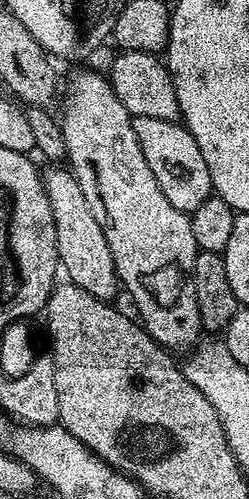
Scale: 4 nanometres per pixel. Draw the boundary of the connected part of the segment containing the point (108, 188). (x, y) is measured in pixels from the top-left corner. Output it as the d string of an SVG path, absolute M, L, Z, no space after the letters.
M83 71L66 80L62 92L64 113L59 113L58 119L62 138L66 142L67 167L78 186L82 186L82 194L90 205L90 214L94 214L95 221L102 228L106 246L110 246L110 254L114 258L117 281L123 291L124 288L128 291L133 306L140 311L139 323L163 348L191 349L201 339L202 329L192 277L198 249L194 242L194 230L190 230L189 213L170 206L166 194L162 194L162 186L158 186L158 178L154 178L154 170L150 170L146 154L142 154L142 146L138 146L138 134L134 134L132 125L134 118L126 106L118 102L118 94L114 94L107 75Z

